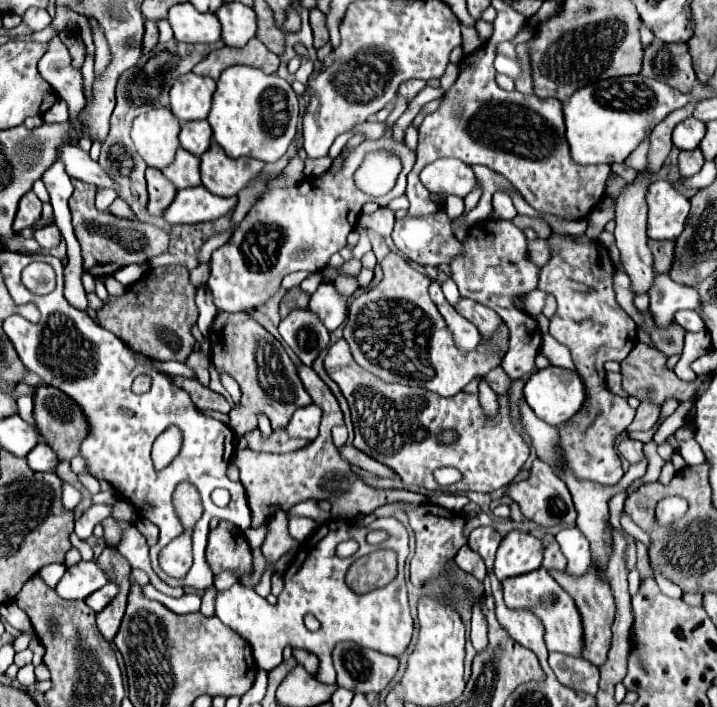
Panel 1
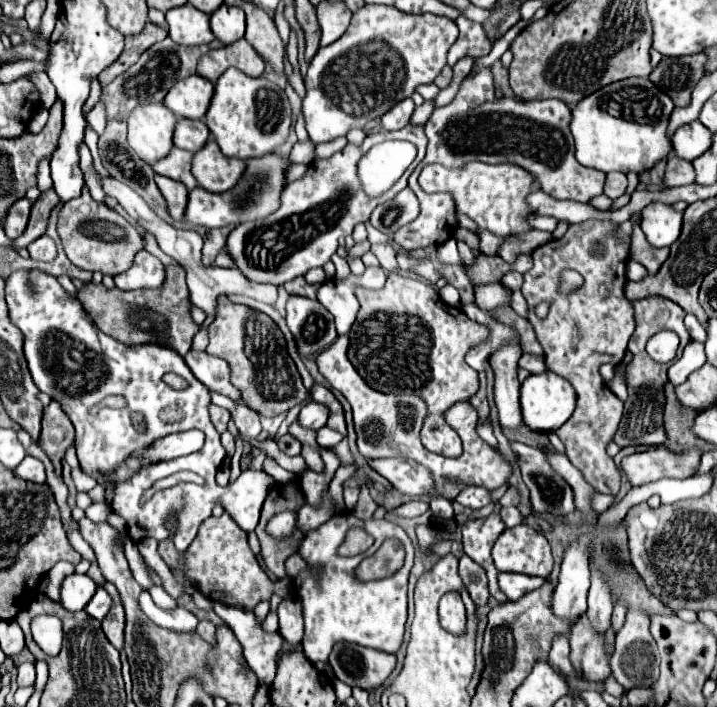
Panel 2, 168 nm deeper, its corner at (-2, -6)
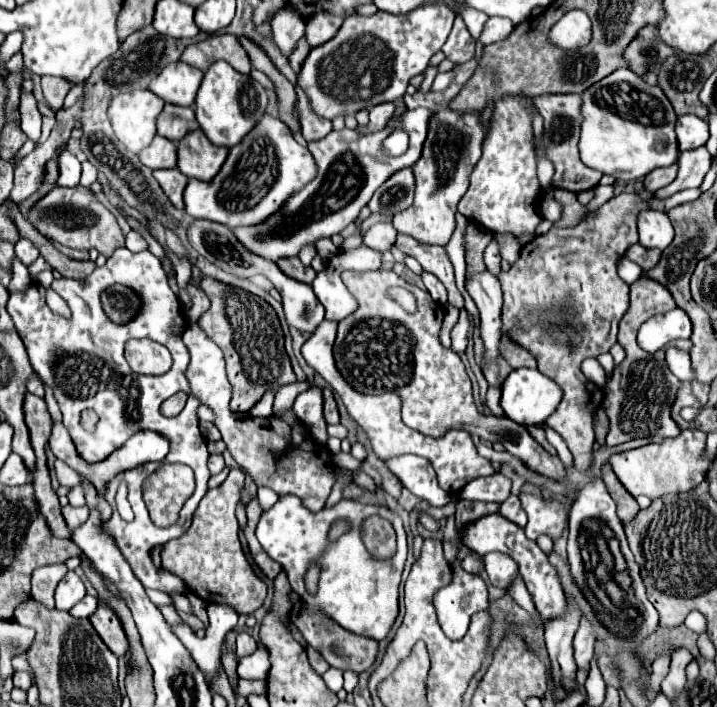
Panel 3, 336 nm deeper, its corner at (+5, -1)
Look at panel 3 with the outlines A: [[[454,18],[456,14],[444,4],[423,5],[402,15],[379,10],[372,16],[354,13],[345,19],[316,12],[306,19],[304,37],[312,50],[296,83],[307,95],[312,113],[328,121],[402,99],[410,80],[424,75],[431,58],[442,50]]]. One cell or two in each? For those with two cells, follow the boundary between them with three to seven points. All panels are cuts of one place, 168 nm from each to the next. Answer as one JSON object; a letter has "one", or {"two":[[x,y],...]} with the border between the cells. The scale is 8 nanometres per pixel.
{"A":{"two":[[344,19],[338,30],[331,37],[312,48]]}}

